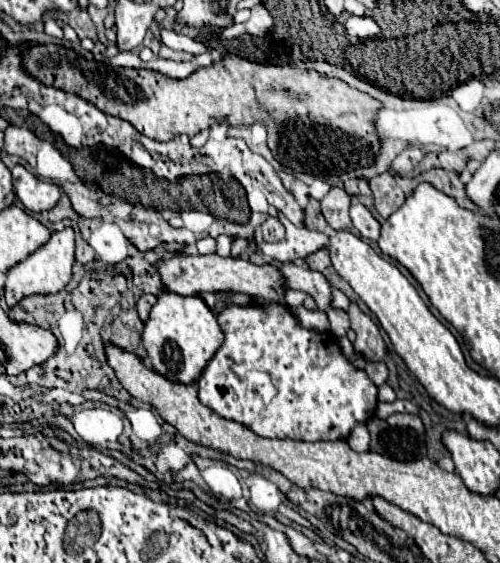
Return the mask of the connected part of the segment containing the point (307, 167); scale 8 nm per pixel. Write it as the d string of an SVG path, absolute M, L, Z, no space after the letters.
M20 43L18 51L22 55L22 69L30 77L38 79L48 87L56 87L90 101L100 111L132 123L142 135L154 141L170 141L182 133L192 137L198 131L208 129L216 123L248 125L254 121L262 121L266 125L276 125L276 135L272 137L272 131L268 135L268 147L272 149L274 157L284 167L318 177L330 177L358 167L368 167L372 165L374 155L378 153L378 137L374 133L372 115L382 105L370 95L348 87L344 81L320 75L316 71L302 71L290 65L252 63L238 55L226 53L218 63L212 63L210 67L200 67L196 73L192 73L192 77L186 77L184 81L172 81L172 77L164 77L162 73L150 69L112 67L106 61L86 59L76 51L68 51L66 47L52 43Z

